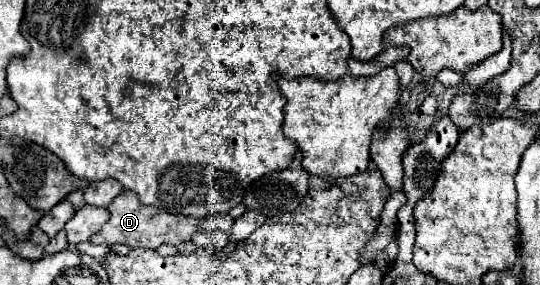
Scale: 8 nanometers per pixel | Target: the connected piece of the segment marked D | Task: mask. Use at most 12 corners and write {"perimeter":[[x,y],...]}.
{"perimeter":[[129,190],[93,244],[153,248],[189,242],[199,220],[145,206]]}

